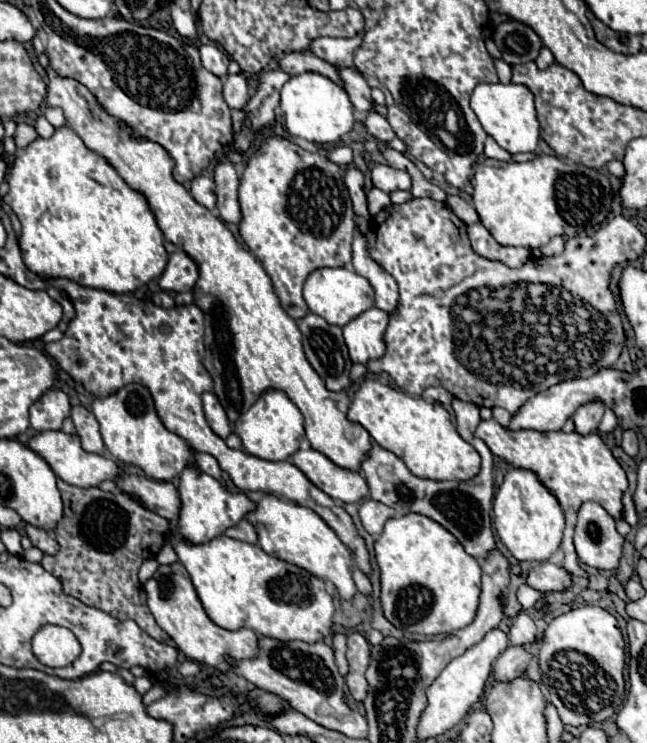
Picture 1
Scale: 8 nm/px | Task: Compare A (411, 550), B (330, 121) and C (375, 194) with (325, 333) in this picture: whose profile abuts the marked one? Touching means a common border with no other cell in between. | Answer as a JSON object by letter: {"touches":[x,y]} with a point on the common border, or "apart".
{"A":"apart","B":"apart","C":"apart"}

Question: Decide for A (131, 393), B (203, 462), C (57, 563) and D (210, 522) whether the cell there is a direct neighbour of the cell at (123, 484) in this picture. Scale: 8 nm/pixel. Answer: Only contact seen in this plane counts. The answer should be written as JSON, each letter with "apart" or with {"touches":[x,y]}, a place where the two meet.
{"A":{"touches":[154,478]},"B":"apart","C":{"touches":[144,506]},"D":{"touches":[179,500]}}

